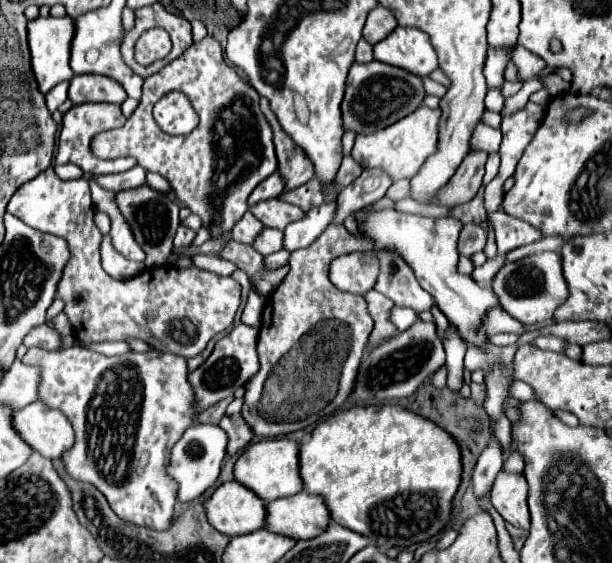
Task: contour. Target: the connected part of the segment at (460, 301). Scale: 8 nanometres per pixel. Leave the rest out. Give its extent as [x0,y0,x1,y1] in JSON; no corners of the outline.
[355,208,497,346]

